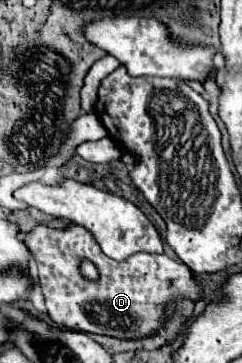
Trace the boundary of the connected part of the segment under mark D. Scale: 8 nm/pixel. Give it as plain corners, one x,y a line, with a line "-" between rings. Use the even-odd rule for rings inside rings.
71,225
63,231
33,227
25,237
25,245
29,245
27,249
39,267
39,281
49,317
61,329
109,335
117,339
143,339
155,335
163,327
165,309
169,305
177,305
183,299
191,299
195,303
203,297
203,289
197,285
185,263
169,257
167,253
135,253
125,261
113,261
81,225
-
83,259
89,259
97,267
97,281
83,275

